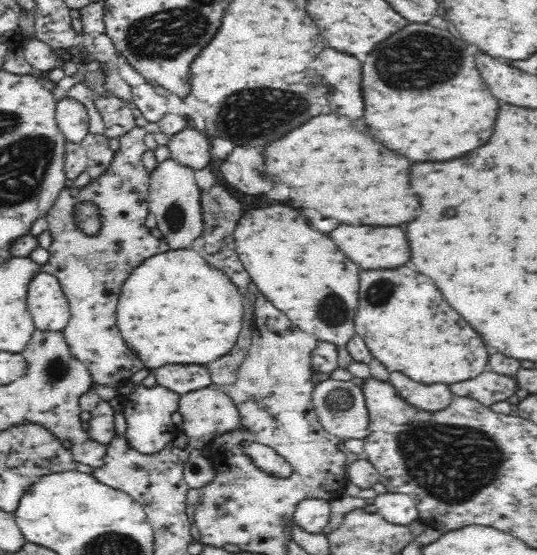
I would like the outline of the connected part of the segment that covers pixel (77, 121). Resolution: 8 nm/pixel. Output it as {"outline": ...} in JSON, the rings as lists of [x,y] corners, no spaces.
{"outline":[[[69,96],[57,101],[54,118],[61,133],[69,142],[80,144],[88,132],[88,115],[85,108]]]}

